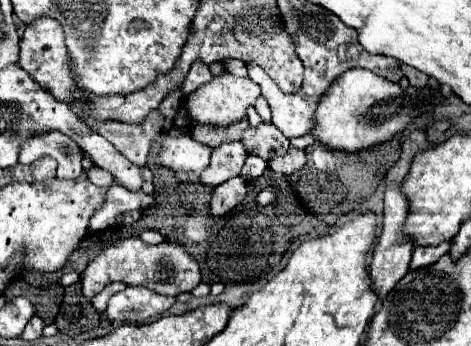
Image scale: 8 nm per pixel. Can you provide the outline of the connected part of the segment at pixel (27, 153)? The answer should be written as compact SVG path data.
M46 132L30 138L20 150L20 162L30 164L42 156L50 156L58 162L58 178L80 178L82 176L82 150L66 134Z

